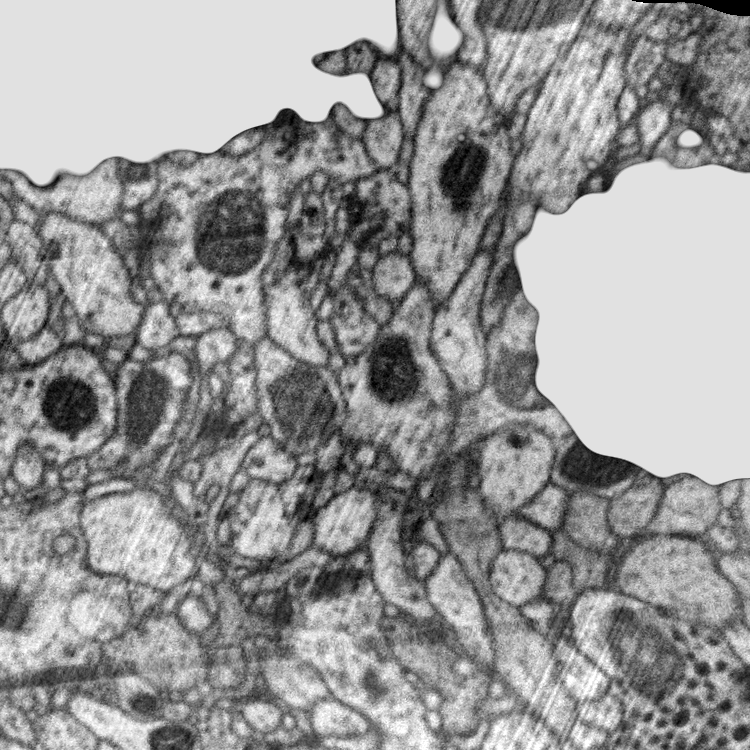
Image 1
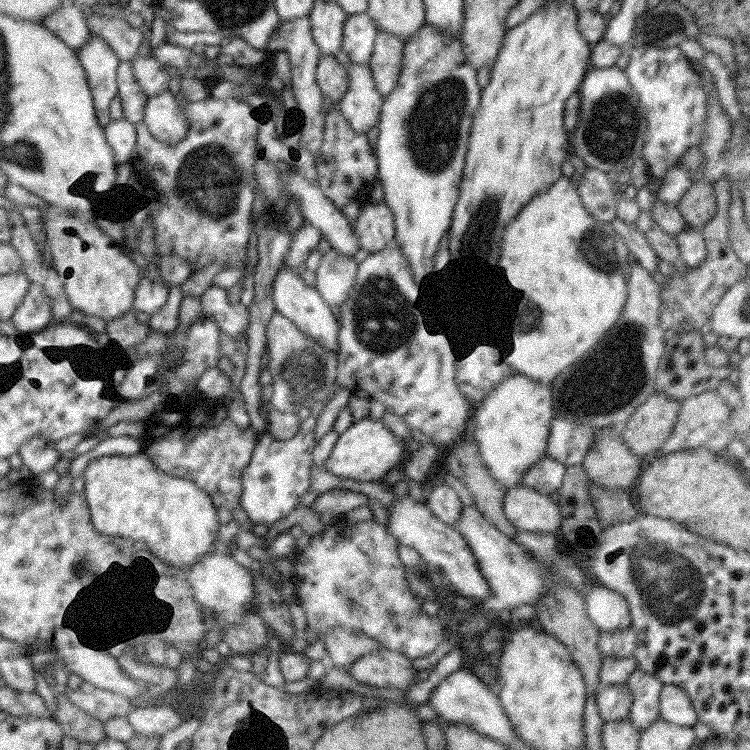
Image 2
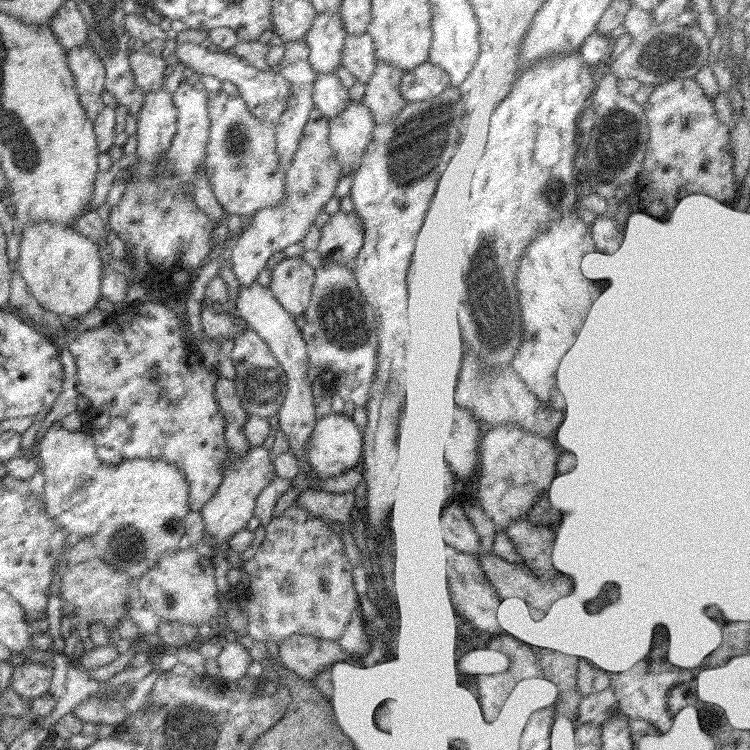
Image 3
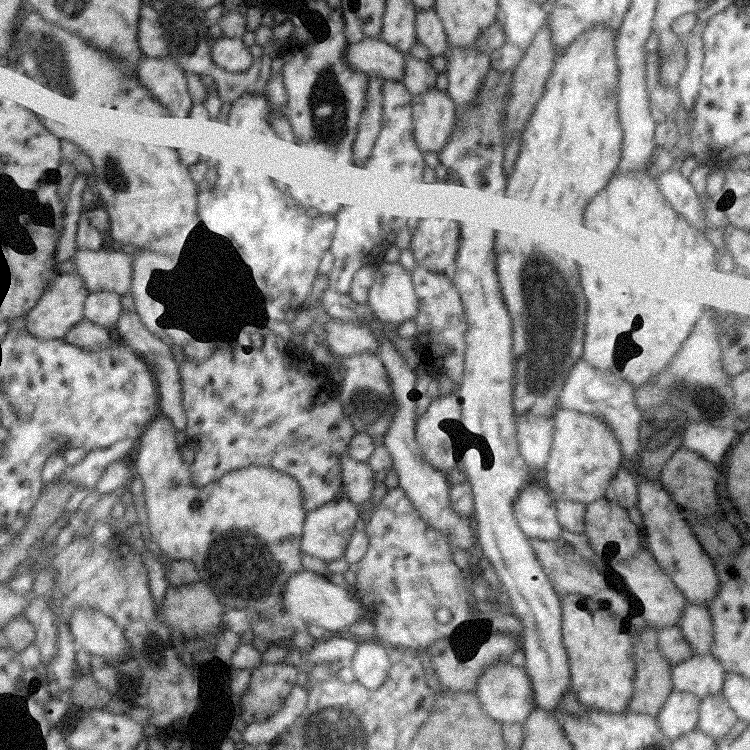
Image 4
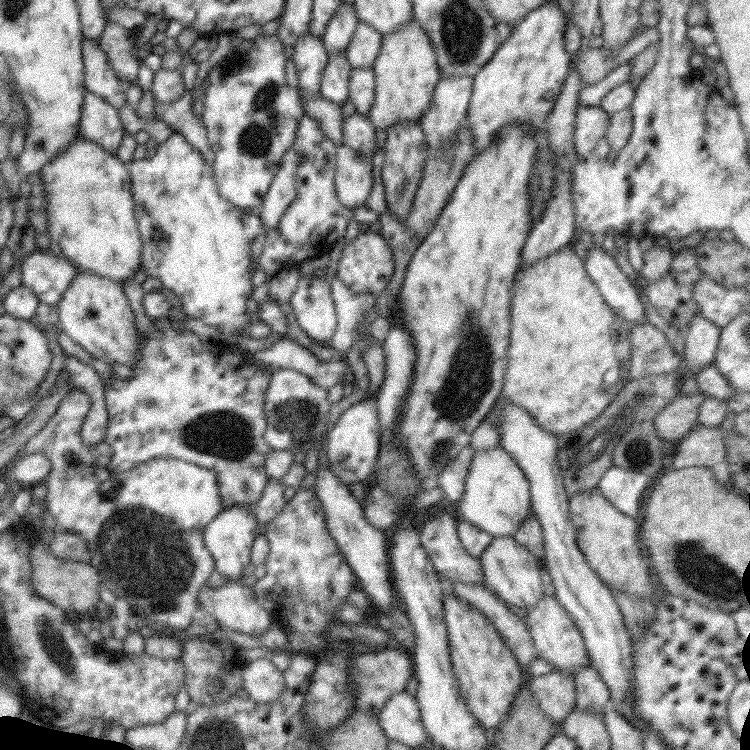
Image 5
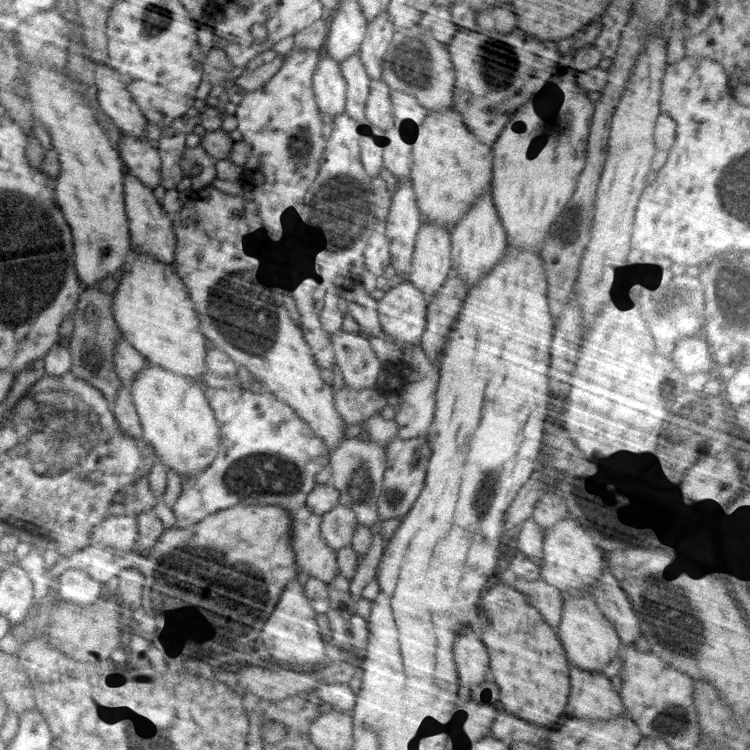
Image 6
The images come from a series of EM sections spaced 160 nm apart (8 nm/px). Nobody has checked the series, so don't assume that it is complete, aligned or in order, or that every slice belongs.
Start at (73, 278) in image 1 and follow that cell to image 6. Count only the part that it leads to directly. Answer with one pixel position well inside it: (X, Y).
(177, 420)

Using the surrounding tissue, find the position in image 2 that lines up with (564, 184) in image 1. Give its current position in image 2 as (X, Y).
(538, 110)

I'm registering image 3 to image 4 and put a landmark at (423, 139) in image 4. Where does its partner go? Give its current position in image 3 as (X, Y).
(333, 178)

